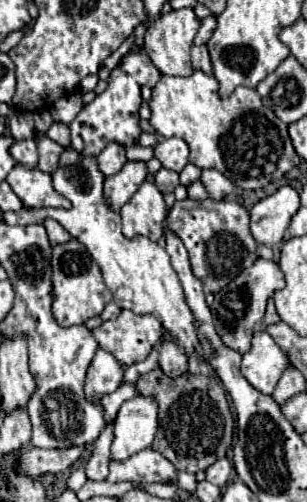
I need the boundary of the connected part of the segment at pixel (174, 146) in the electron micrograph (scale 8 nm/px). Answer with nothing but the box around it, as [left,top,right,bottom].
[155,137,189,173]

